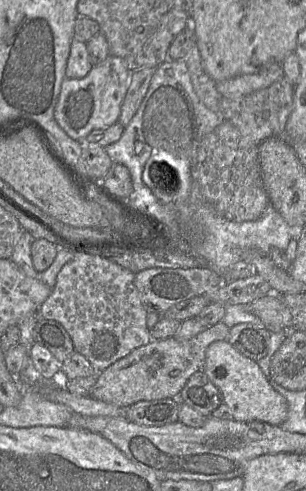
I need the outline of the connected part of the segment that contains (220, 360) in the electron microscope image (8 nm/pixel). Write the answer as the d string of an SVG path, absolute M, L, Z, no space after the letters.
M226 340L215 341L207 347L203 371L220 390L234 420L280 426L287 419L289 406L285 397L271 386L257 362L241 354Z

